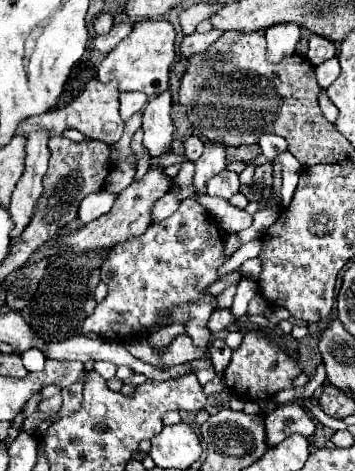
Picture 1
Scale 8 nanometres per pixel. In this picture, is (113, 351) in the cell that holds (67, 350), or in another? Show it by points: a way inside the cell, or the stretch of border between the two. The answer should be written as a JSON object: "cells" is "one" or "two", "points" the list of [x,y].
{"cells":"one","points":[[90,349]]}

